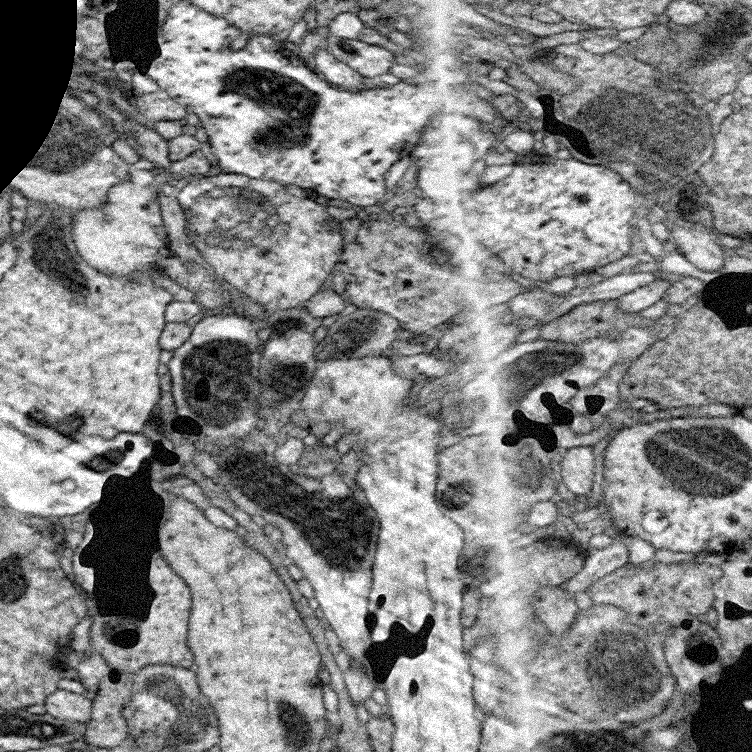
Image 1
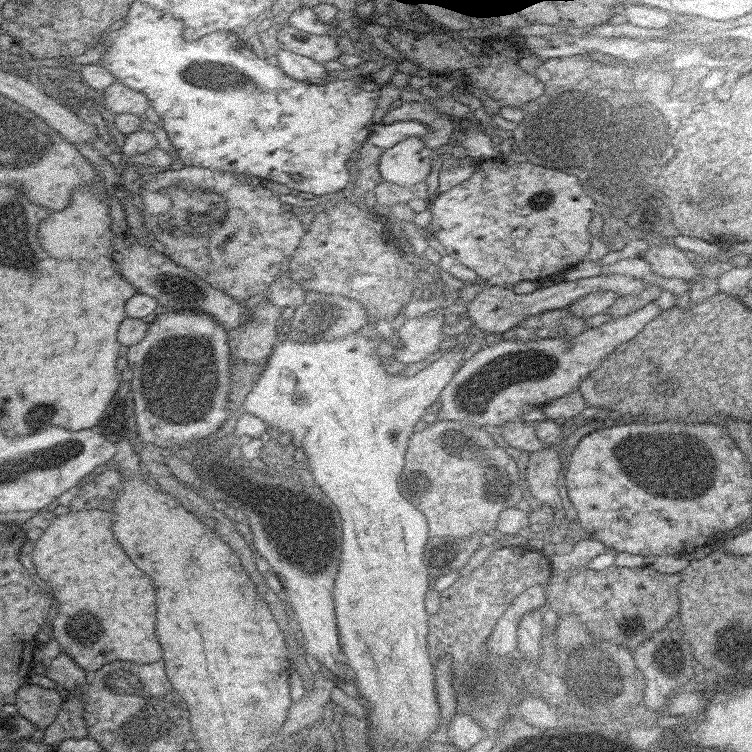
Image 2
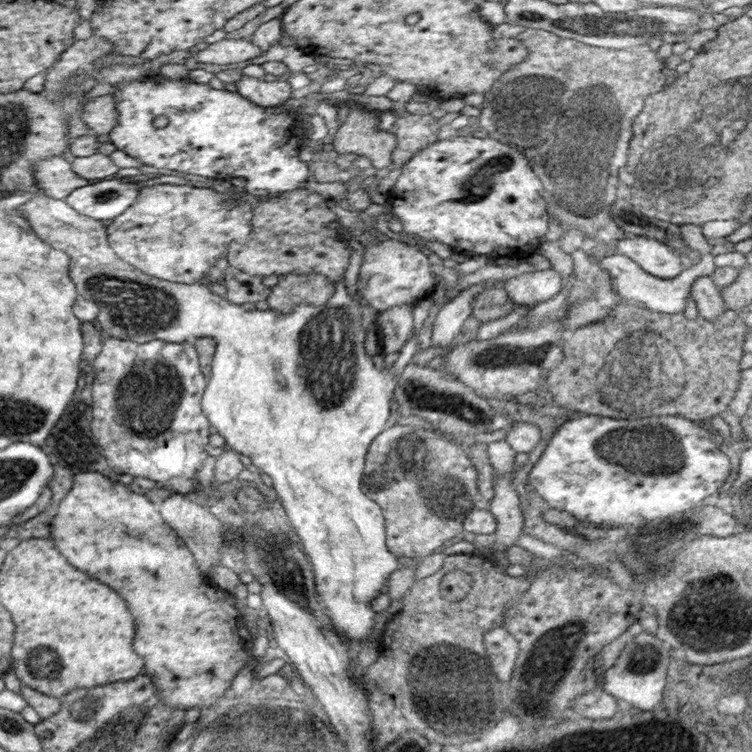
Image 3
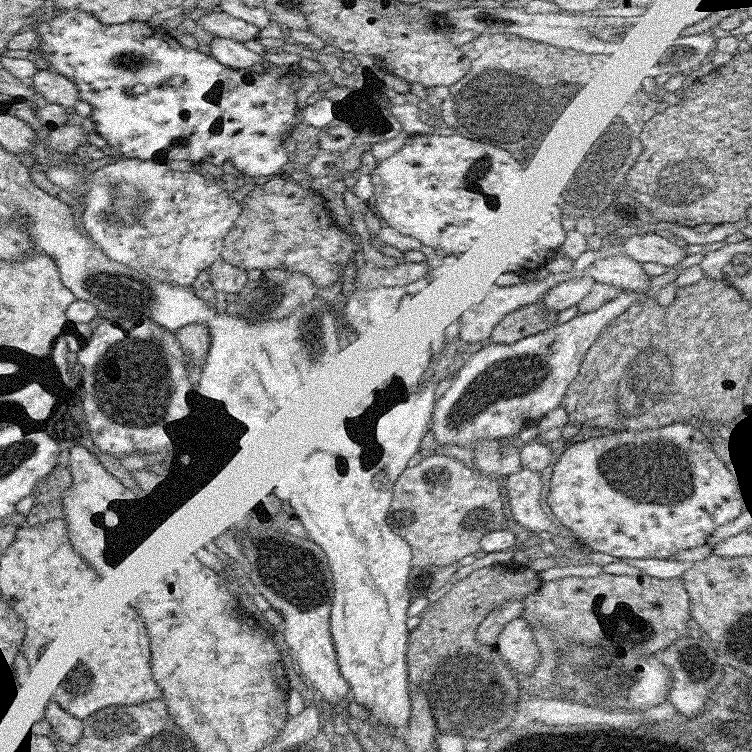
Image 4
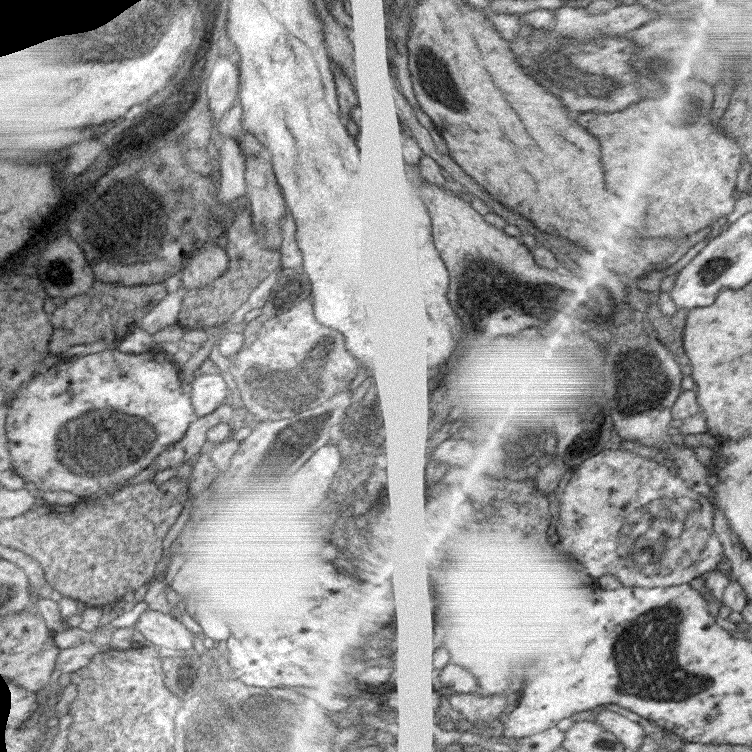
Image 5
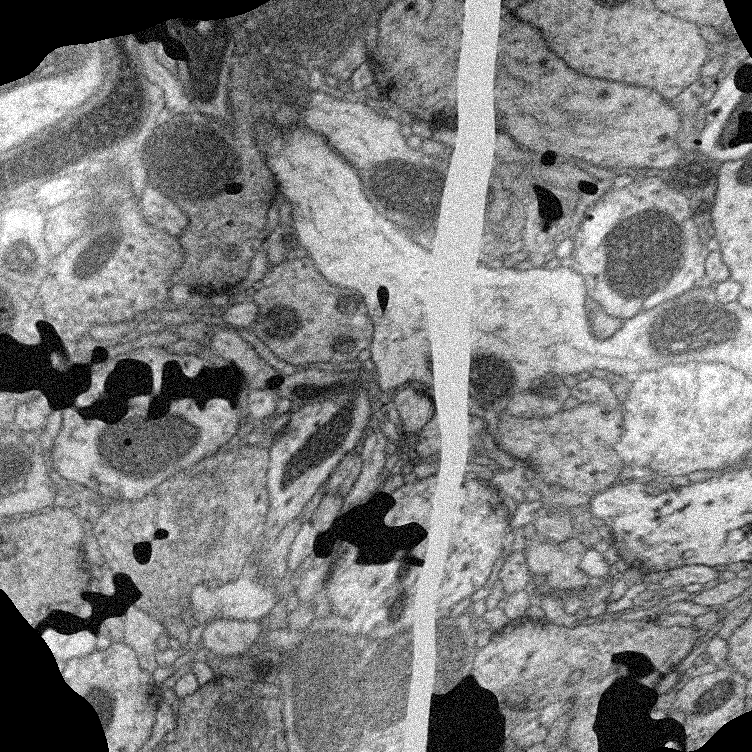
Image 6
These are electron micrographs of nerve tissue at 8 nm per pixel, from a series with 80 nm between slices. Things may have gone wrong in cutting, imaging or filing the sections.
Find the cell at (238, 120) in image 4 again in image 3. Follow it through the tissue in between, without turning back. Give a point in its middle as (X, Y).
(215, 134)

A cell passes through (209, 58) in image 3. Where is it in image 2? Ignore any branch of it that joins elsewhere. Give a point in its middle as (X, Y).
(320, 49)

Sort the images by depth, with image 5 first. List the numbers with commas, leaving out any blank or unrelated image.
5, 1, 2, 4, 6, 3

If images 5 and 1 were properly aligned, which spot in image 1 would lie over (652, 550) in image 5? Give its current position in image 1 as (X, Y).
(249, 210)

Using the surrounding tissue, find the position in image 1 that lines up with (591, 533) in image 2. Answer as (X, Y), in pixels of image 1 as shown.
(624, 528)

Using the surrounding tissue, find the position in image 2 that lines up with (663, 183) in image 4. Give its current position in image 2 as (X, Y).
(691, 190)

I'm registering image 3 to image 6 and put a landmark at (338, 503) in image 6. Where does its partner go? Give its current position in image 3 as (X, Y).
(516, 289)

